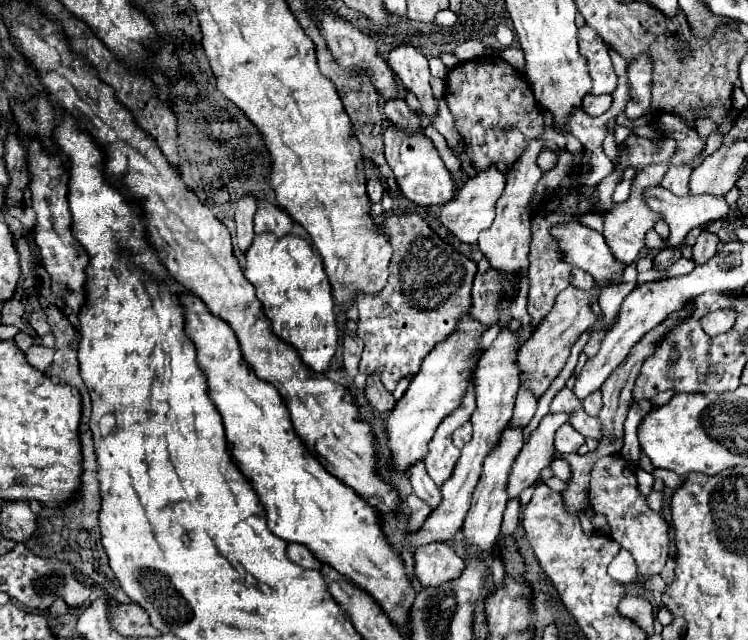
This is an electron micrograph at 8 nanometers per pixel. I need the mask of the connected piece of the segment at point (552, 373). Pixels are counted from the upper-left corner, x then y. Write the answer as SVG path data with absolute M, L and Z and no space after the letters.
M568 286L568 290L564 290L556 298L556 304L554 304L552 312L538 324L534 334L520 348L520 352L518 352L520 386L534 392L536 398L540 398L548 390L550 382L564 368L564 364L570 356L570 348L576 342L576 338L598 320L598 316L590 310L590 304L596 302L596 298L598 298L598 294L580 292L574 286Z

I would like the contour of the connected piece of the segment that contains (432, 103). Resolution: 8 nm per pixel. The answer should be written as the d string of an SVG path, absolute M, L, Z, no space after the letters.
M400 44L392 48L388 54L388 64L394 74L402 80L404 88L414 92L422 104L422 112L432 116L436 112L436 100L430 90L430 70L428 58L410 44Z

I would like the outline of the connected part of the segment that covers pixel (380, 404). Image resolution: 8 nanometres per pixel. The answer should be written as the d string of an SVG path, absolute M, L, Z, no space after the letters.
M370 374L370 376L368 376L366 400L368 400L368 404L370 404L374 410L378 410L378 412L390 412L390 410L394 408L394 404L396 404L392 392L388 392L388 390L382 386L378 374Z

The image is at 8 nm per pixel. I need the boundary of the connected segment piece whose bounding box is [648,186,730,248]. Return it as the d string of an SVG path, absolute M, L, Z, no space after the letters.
M658 186L656 190L648 190L648 208L656 210L656 214L662 216L662 220L670 226L670 240L666 242L666 246L674 248L680 244L680 240L692 230L698 228L706 222L714 222L720 220L728 214L728 204L724 198L720 196L710 196L710 194L700 194L700 196L674 196L670 190L664 190L662 186Z

